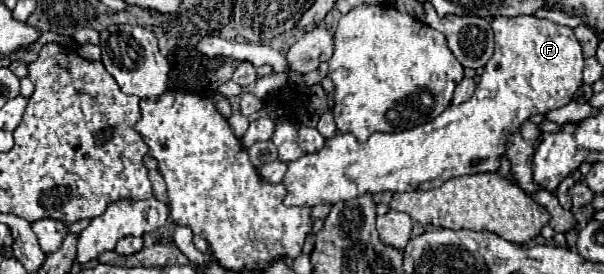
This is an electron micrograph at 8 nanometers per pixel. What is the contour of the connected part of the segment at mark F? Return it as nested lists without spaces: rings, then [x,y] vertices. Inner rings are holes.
[[[517,16],[517,18],[495,18],[495,54],[487,62],[485,72],[477,84],[471,100],[463,104],[451,104],[435,120],[403,130],[403,132],[375,132],[367,142],[357,142],[351,134],[337,134],[335,138],[325,140],[323,150],[317,154],[305,154],[295,162],[289,162],[285,174],[287,186],[287,206],[317,206],[321,202],[341,202],[351,200],[365,192],[413,192],[413,190],[433,190],[443,186],[447,180],[479,174],[479,172],[497,172],[501,158],[507,154],[509,138],[519,132],[519,128],[533,116],[557,110],[573,100],[581,86],[583,72],[583,52],[581,44],[573,34],[573,28],[559,26],[555,22],[535,18],[535,16]]]

